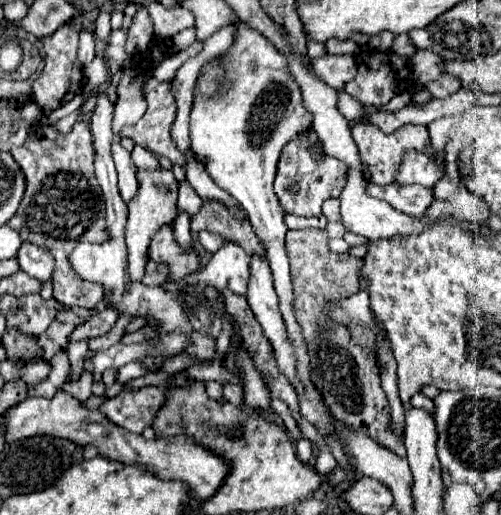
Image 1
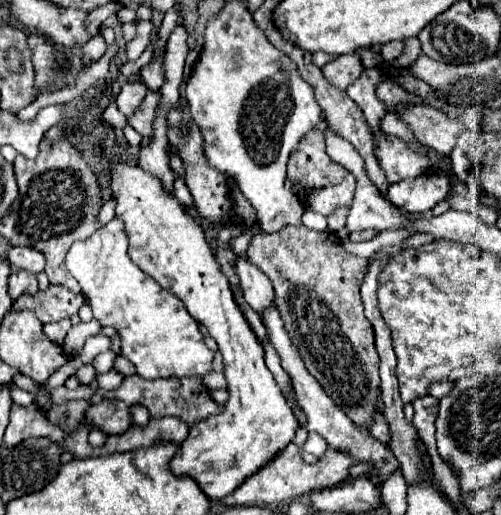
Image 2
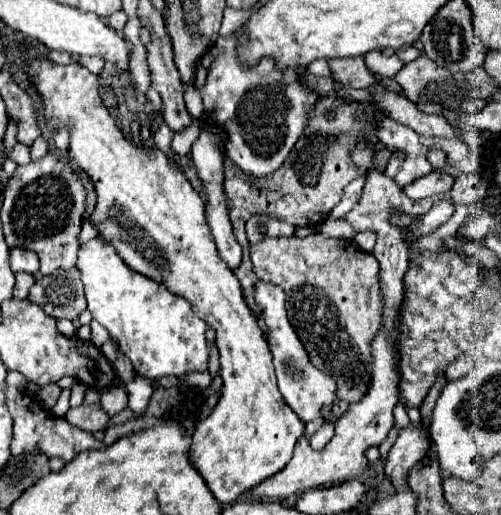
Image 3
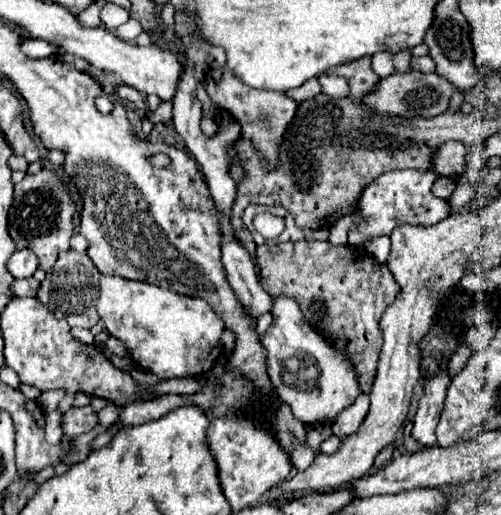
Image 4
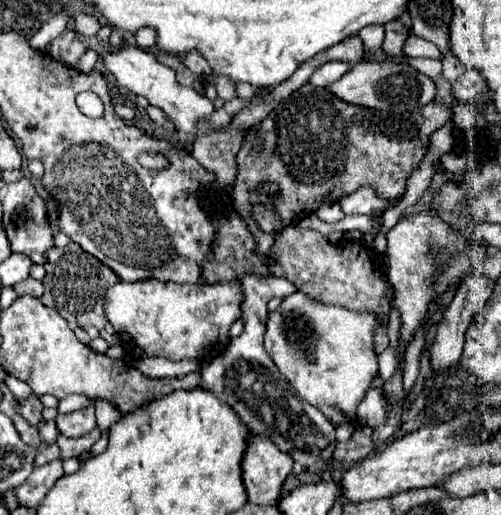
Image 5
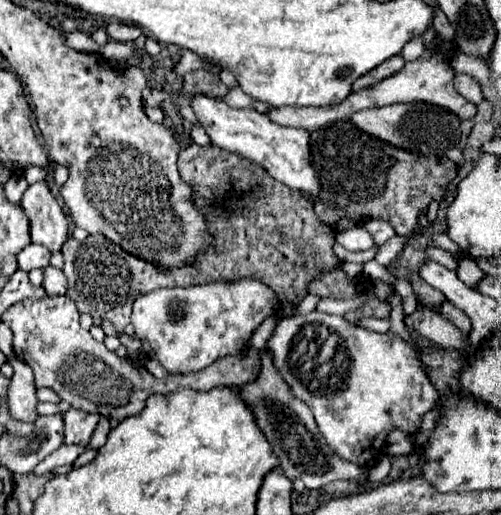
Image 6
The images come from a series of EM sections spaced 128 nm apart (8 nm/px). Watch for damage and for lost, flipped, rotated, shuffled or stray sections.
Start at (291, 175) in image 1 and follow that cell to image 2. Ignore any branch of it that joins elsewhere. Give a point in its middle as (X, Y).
(324, 200)

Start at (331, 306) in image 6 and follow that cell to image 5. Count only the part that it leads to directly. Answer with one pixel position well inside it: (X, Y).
(244, 377)

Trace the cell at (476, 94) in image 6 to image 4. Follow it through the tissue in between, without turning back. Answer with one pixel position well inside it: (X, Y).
(422, 63)

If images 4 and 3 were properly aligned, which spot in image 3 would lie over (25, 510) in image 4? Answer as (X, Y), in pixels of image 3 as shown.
(22, 507)

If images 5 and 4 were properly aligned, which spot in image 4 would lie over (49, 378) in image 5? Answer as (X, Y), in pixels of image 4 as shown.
(46, 378)

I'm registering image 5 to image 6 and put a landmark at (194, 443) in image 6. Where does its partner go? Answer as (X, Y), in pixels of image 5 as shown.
(189, 435)

